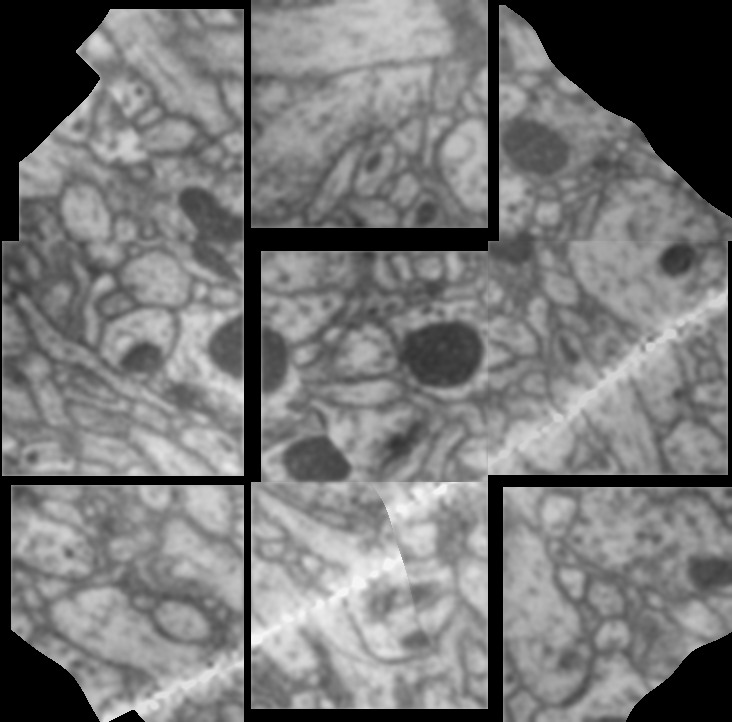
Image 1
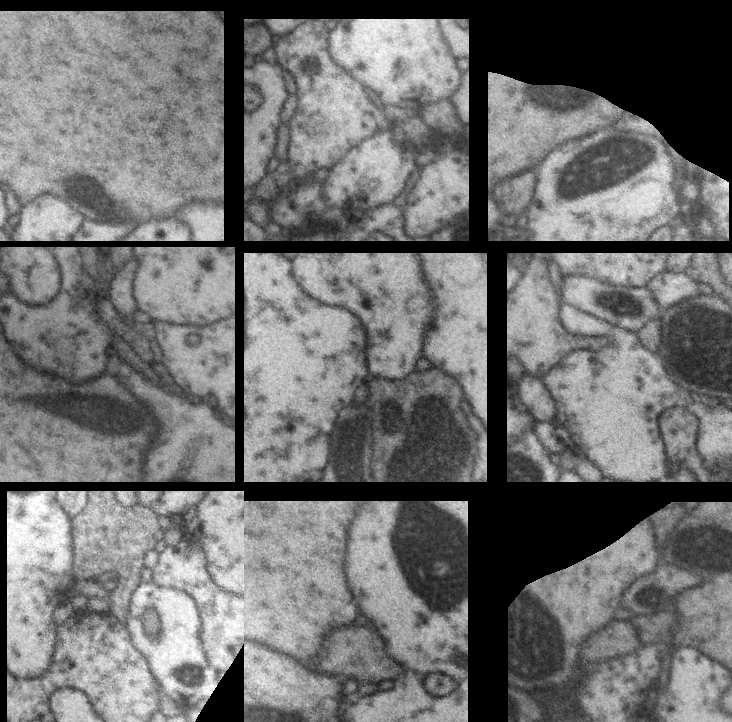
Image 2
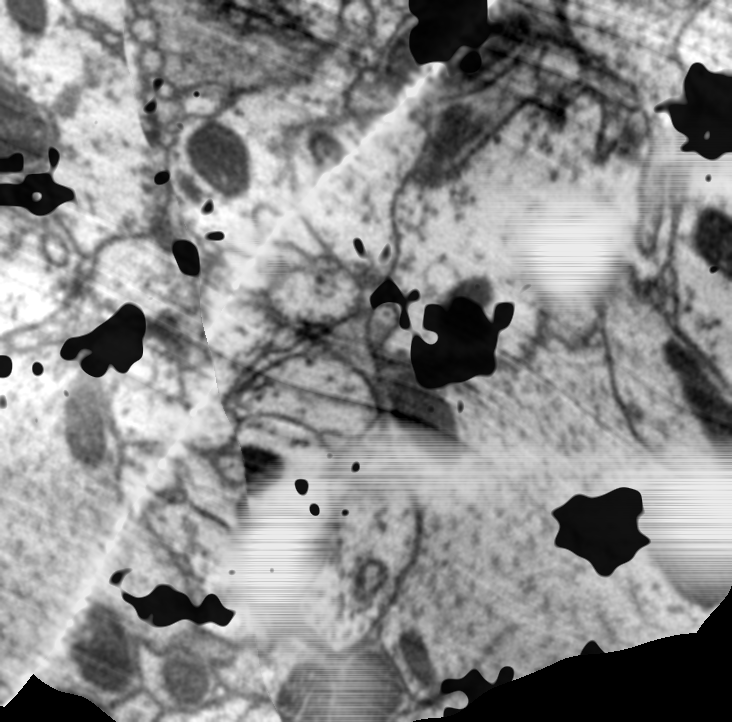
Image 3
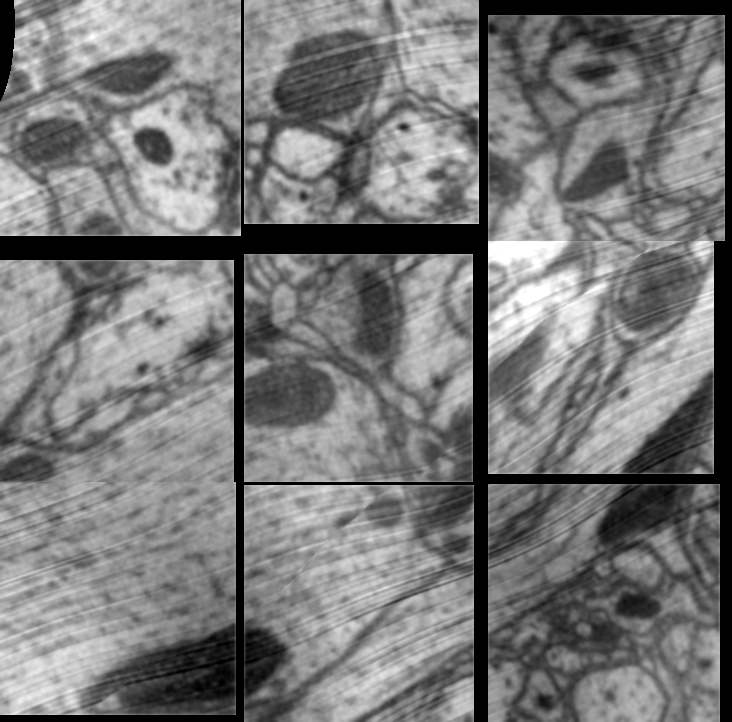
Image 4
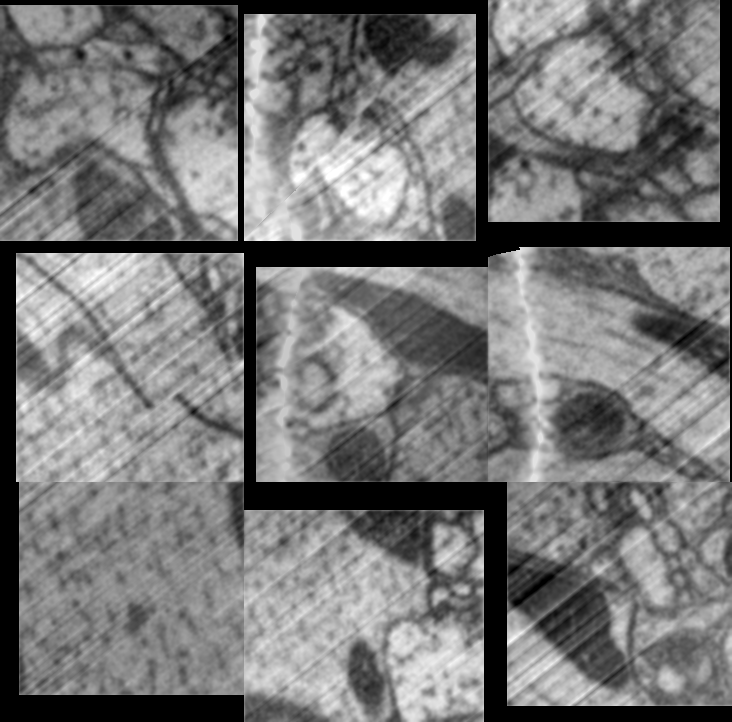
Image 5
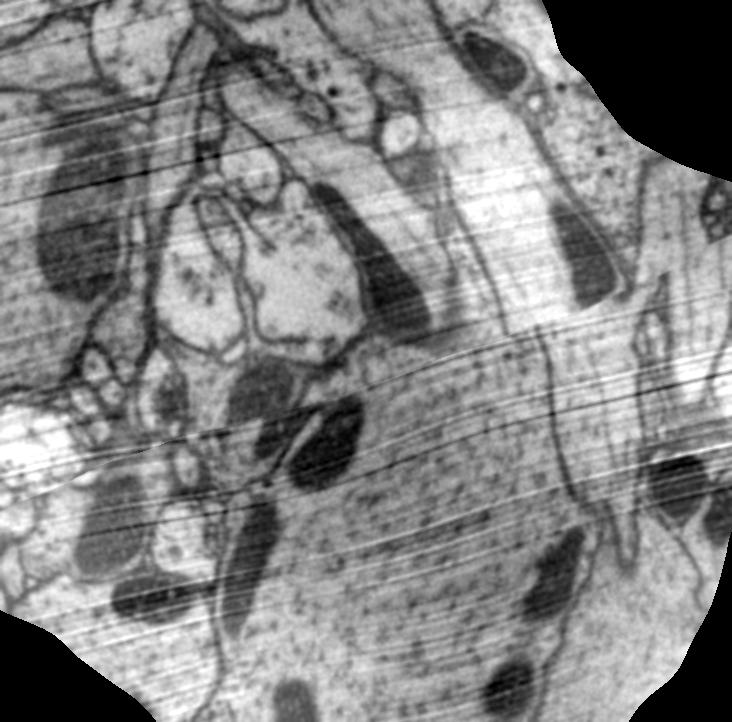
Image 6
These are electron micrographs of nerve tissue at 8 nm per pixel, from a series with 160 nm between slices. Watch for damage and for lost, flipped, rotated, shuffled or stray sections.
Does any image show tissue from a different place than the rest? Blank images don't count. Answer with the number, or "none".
1

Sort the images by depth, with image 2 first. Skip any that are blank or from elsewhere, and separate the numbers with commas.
2, 3, 4, 5, 6

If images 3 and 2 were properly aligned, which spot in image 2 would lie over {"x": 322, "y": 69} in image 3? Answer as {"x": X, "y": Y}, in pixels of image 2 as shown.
{"x": 25, "y": 602}

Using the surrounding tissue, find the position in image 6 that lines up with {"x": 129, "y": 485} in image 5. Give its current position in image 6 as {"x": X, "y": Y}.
{"x": 434, "y": 570}

